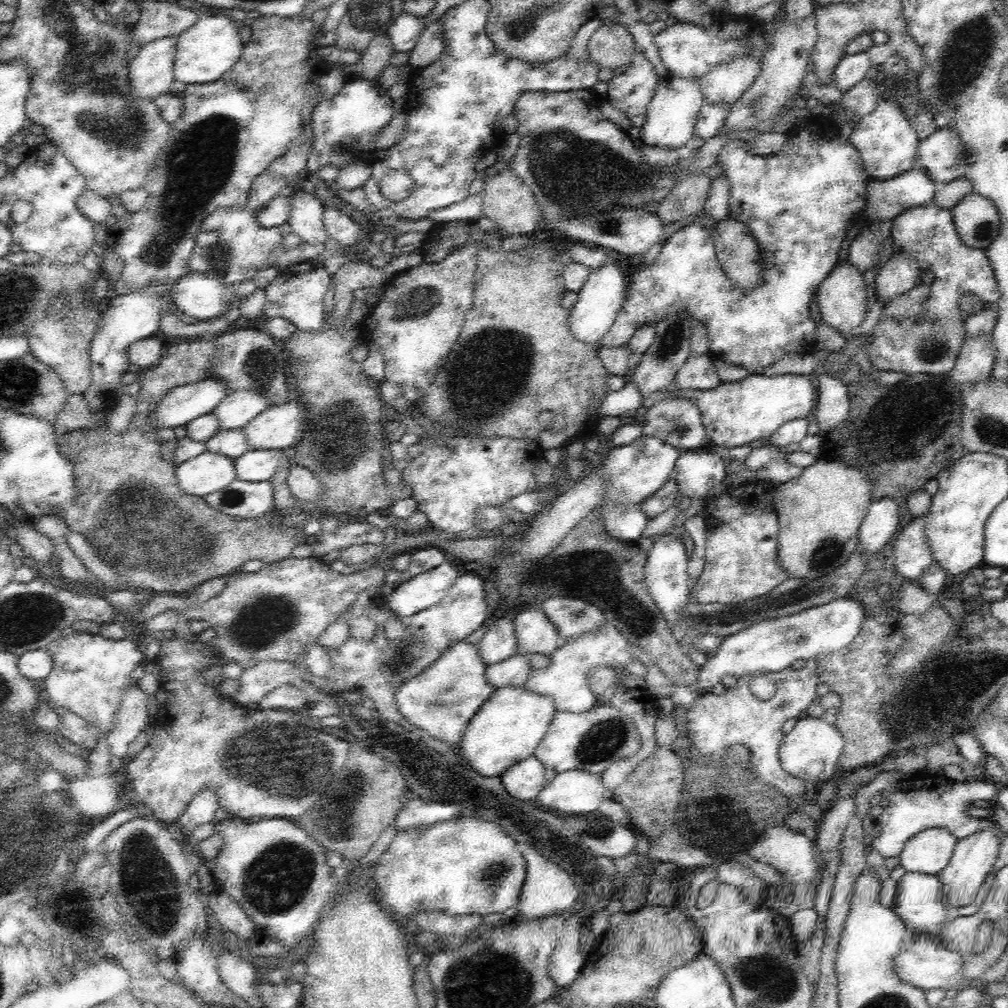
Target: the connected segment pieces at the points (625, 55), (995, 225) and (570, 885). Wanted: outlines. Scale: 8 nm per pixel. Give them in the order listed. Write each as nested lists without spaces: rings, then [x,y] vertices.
[[[604,20],[588,41],[586,52],[600,68],[614,70],[633,61],[634,37],[624,23]]]
[[[972,190],[951,208],[960,240],[970,247],[989,247],[1000,230],[1000,219],[994,203]]]
[[[526,849],[524,854],[526,878],[518,900],[518,916],[532,920],[532,918],[542,918],[552,916],[552,914],[569,913],[571,909],[575,909],[578,891],[570,873],[534,850]]]

